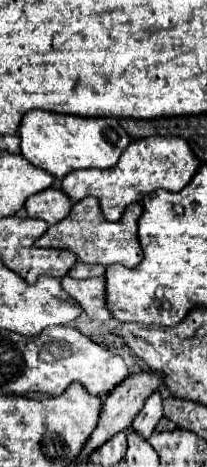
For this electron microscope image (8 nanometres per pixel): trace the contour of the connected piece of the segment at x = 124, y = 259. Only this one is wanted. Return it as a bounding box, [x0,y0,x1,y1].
[37,198,143,268]

